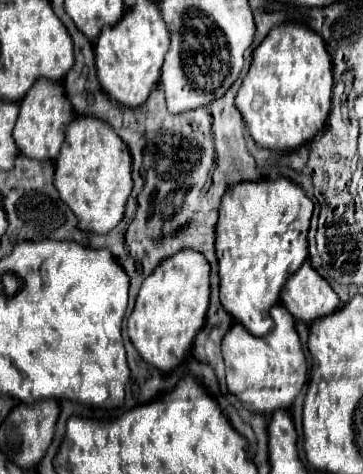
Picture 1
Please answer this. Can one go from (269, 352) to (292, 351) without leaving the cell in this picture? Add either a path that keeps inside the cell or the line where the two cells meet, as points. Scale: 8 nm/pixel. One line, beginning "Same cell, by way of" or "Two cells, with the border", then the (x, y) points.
Same cell, by way of (282, 359)

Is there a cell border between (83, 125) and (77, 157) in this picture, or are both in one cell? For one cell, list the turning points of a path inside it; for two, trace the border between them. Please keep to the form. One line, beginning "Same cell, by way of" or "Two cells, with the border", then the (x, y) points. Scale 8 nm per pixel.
Same cell, by way of (76, 148)

